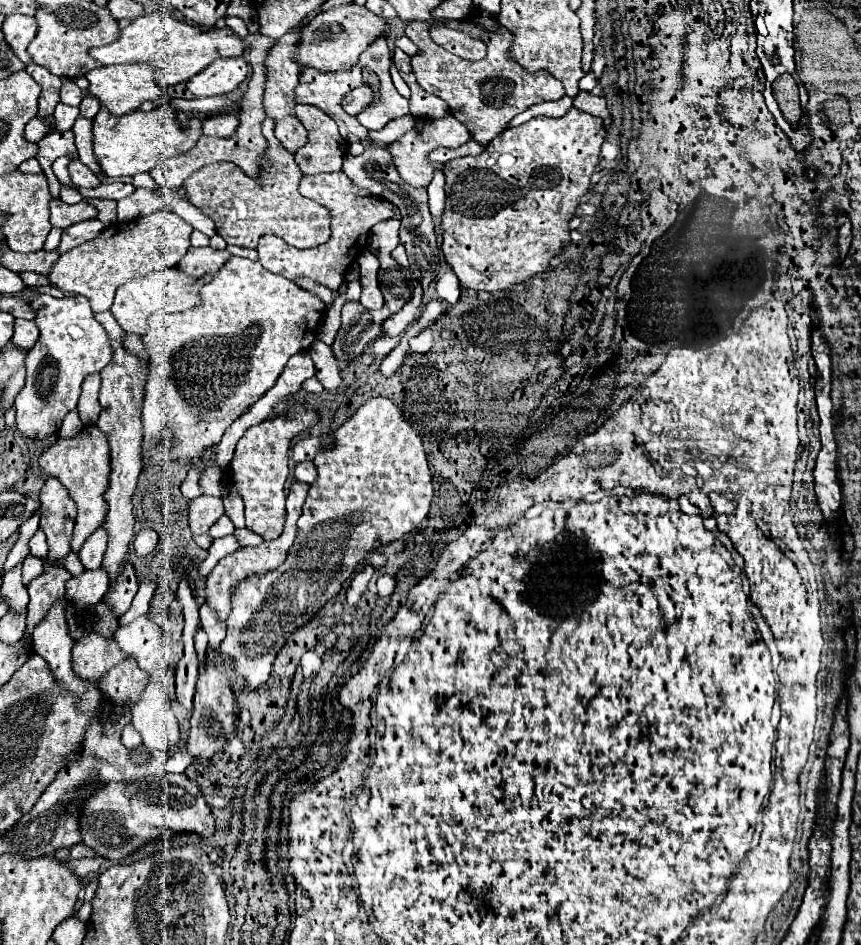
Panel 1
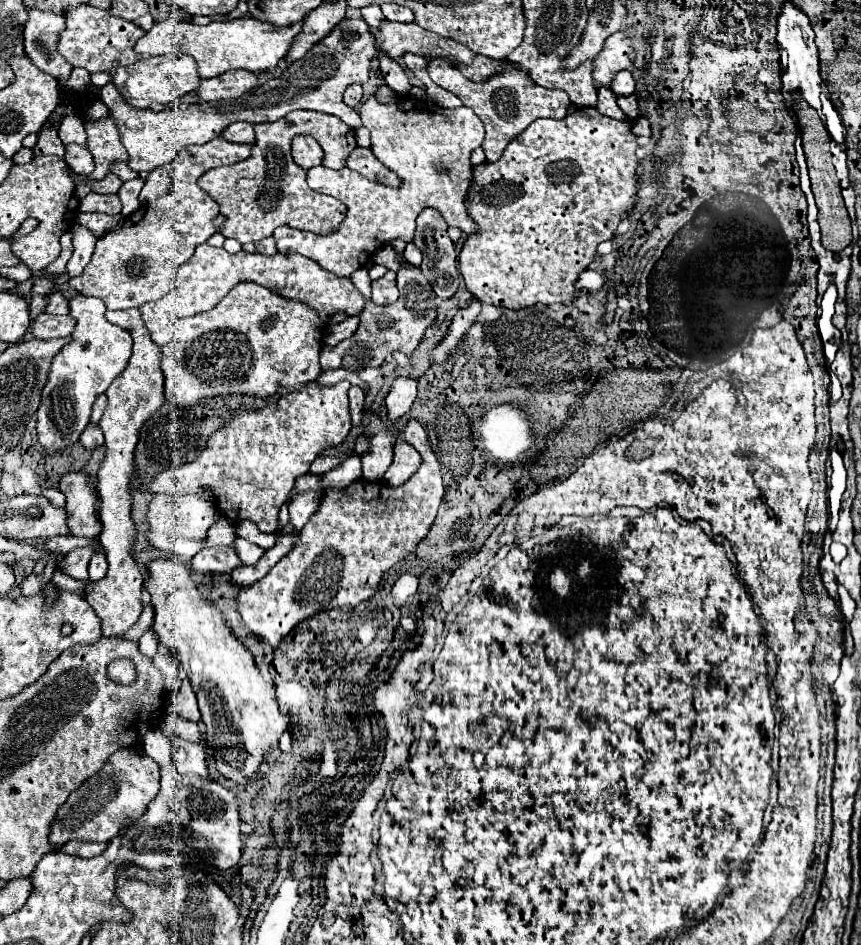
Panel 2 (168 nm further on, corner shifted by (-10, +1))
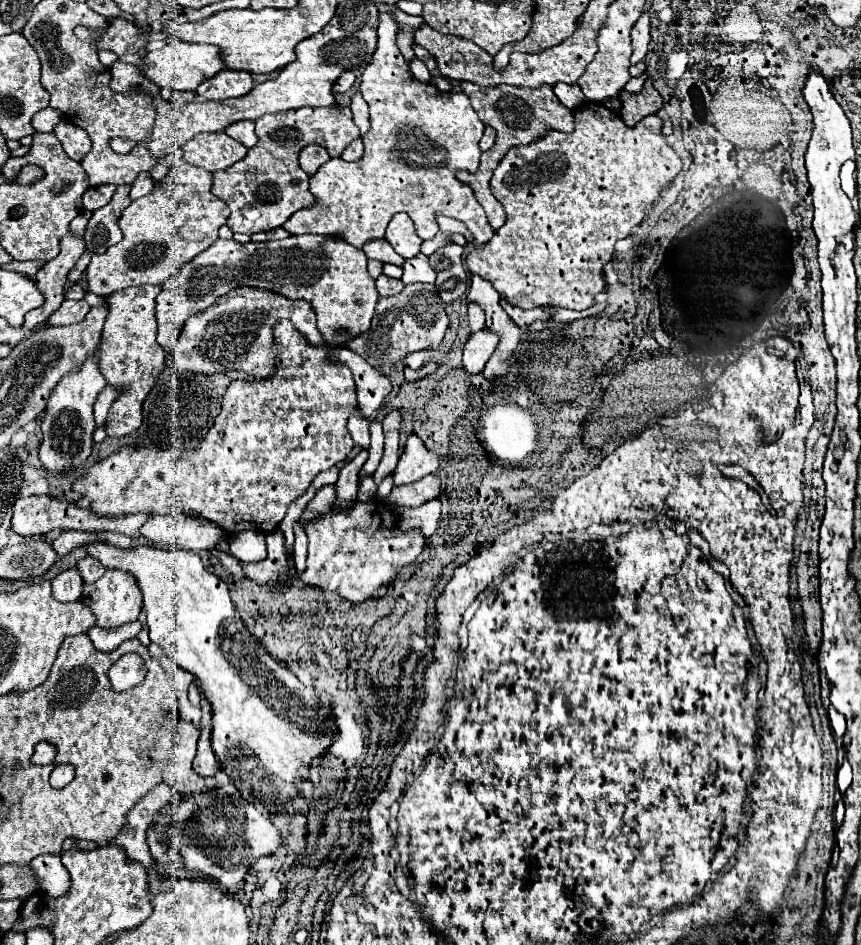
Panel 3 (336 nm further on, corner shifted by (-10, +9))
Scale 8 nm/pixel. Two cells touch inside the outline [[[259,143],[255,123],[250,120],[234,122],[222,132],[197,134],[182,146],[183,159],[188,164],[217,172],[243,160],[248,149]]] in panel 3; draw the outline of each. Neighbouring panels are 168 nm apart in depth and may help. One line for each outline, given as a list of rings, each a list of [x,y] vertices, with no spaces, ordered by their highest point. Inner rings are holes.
[[[250,120],[234,122],[231,126],[225,128],[224,132],[227,136],[237,140],[237,142],[243,144],[248,149],[255,147],[259,143],[255,123]]]
[[[222,132],[197,134],[190,142],[182,146],[183,159],[188,164],[217,172],[243,160],[248,148]]]

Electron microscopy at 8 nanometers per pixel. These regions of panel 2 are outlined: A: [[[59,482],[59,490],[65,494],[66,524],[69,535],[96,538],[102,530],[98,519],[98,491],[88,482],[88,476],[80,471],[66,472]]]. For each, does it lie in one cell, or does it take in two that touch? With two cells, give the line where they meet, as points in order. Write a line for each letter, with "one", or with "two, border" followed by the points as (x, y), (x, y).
A: one

